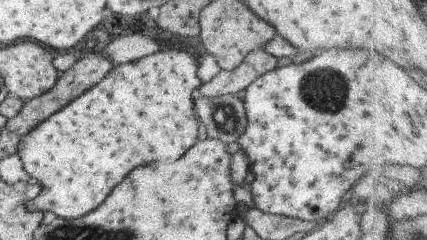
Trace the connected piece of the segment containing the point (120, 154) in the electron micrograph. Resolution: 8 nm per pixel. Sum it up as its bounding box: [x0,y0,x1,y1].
[17,49,200,221]

